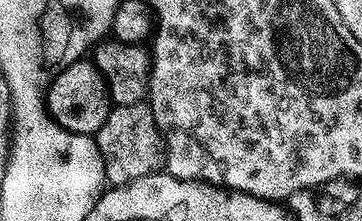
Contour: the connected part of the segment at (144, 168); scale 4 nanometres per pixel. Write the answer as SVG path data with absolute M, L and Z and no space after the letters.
M148 102L132 103L122 107L114 106L109 116L95 136L97 148L103 157L106 180L112 186L121 187L131 181L139 181L139 177L156 175L163 167L163 144L161 134L155 125L153 110Z

